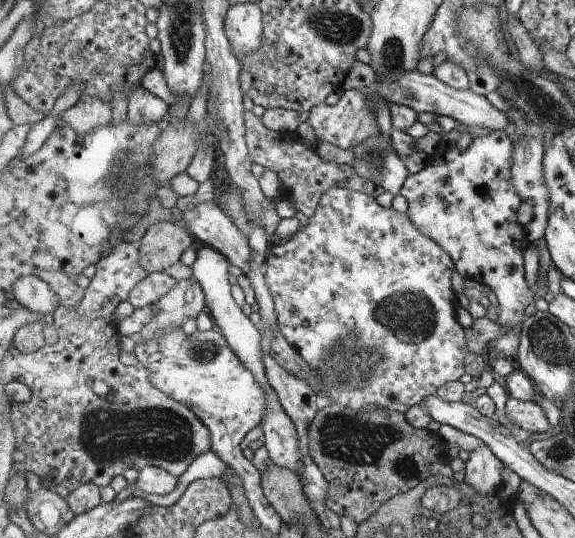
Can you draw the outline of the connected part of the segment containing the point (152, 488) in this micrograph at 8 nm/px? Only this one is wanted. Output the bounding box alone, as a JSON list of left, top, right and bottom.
[112,467,179,502]

